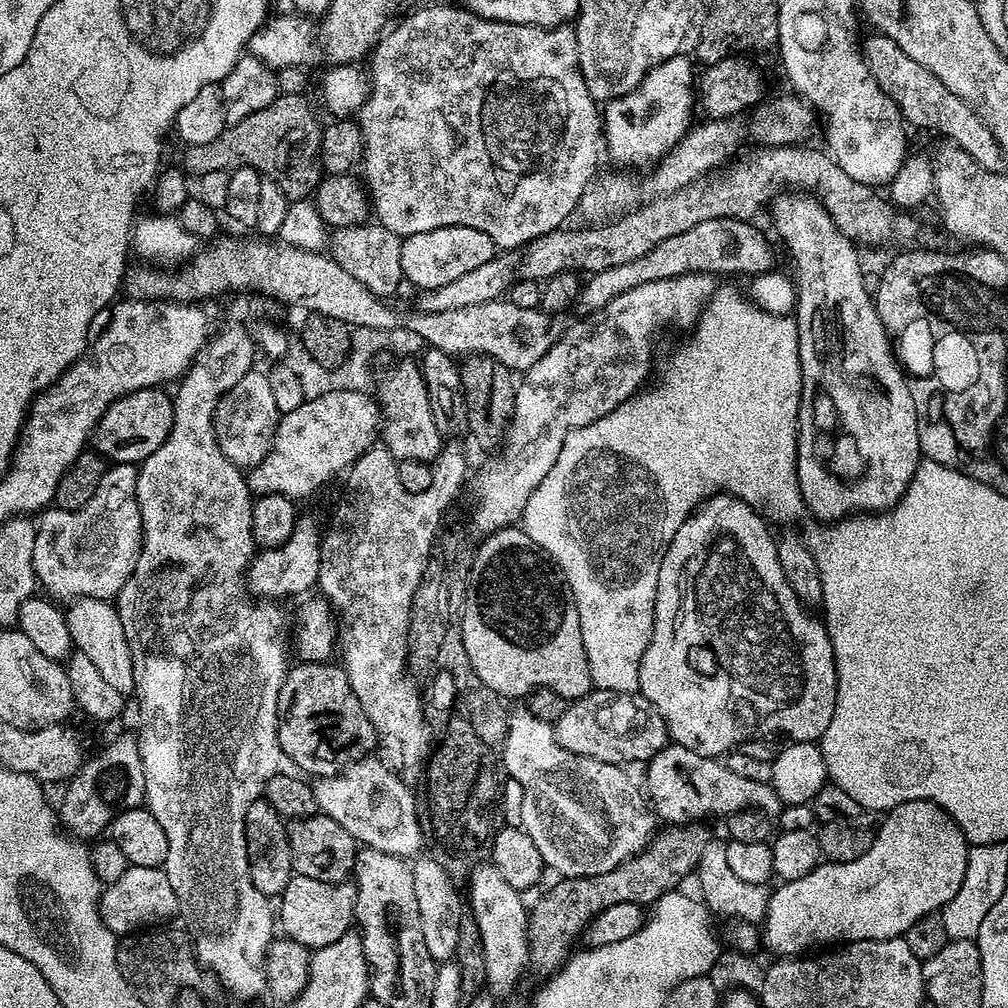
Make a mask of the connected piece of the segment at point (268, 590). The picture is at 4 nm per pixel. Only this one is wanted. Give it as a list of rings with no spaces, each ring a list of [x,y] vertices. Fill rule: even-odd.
[[[297,515],[296,525],[286,542],[277,548],[265,548],[257,551],[248,564],[246,583],[248,591],[257,598],[277,601],[280,596],[308,594],[318,585],[318,566],[320,565],[321,525],[316,525],[312,516]],[[311,588],[313,588],[311,590]],[[299,592],[304,592],[300,593]]]

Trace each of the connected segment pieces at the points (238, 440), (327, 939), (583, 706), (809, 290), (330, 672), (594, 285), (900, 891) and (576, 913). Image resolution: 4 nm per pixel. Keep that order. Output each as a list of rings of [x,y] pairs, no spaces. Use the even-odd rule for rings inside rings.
[[[267,371],[248,372],[220,399],[214,412],[214,430],[222,454],[241,470],[256,468],[270,450],[281,415],[274,403]]]
[[[293,875],[286,890],[278,897],[278,928],[287,939],[298,942],[303,948],[315,950],[330,946],[330,942],[338,942],[353,927],[355,906],[355,883]]]
[[[597,688],[573,701],[568,706],[564,717],[556,721],[554,731],[556,733],[556,743],[562,746],[563,749],[584,757],[593,757],[604,764],[617,766],[628,766],[630,762],[645,763],[663,749],[668,742],[664,719],[648,699],[640,693],[606,691]]]
[[[801,190],[781,191],[771,201],[772,224],[778,235],[784,239],[790,255],[796,259],[794,283],[796,285],[796,307],[794,319],[796,321],[796,341],[798,342],[798,358],[800,359],[800,373],[802,374],[802,390],[800,391],[800,409],[796,419],[796,477],[800,483],[800,493],[805,507],[818,516],[824,518],[844,518],[849,514],[879,514],[897,503],[904,496],[912,475],[916,473],[916,466],[922,459],[920,451],[920,435],[918,434],[918,418],[914,410],[914,398],[910,398],[908,378],[904,369],[900,367],[882,322],[878,318],[876,302],[871,291],[864,289],[864,272],[860,269],[860,256],[845,232],[832,220],[832,216],[823,207],[815,195]]]
[[[296,662],[289,667],[284,676],[282,688],[278,694],[278,742],[280,751],[301,768],[301,773],[310,772],[314,778],[333,776],[350,760],[347,748],[356,748],[355,755],[367,757],[368,752],[377,747],[376,732],[372,728],[370,718],[366,718],[366,710],[362,710],[362,702],[358,702],[358,694],[350,686],[348,676],[339,663],[333,662]]]
[[[718,217],[700,222],[680,232],[670,238],[662,240],[656,244],[650,252],[646,252],[644,256],[636,258],[626,264],[616,265],[610,269],[593,273],[583,283],[579,293],[579,305],[585,307],[585,311],[596,311],[606,304],[610,298],[617,297],[618,294],[626,293],[628,290],[640,286],[642,282],[652,282],[660,280],[669,280],[674,276],[684,276],[686,273],[707,272],[709,274],[717,274],[720,272],[726,274],[728,272],[740,272],[742,274],[750,274],[749,276],[757,276],[764,272],[771,271],[774,267],[774,248],[769,238],[756,226],[755,223],[747,220],[740,220],[732,217]]]
[[[911,800],[910,802],[902,802],[898,807],[891,809],[881,820],[884,821],[881,822],[880,829],[878,827],[875,829],[870,850],[863,852],[856,860],[851,860],[845,864],[821,862],[810,874],[797,880],[785,880],[779,885],[780,889],[777,890],[776,888],[771,893],[768,912],[762,919],[762,944],[764,948],[765,946],[768,947],[770,951],[776,952],[772,954],[780,958],[795,958],[815,949],[812,947],[819,940],[851,942],[854,940],[885,940],[895,936],[903,937],[904,932],[910,930],[910,926],[914,926],[914,922],[918,922],[918,918],[931,912],[940,912],[944,905],[950,902],[950,898],[954,898],[954,894],[958,894],[958,886],[962,886],[962,877],[966,875],[966,858],[970,845],[965,840],[962,830],[952,821],[952,817],[948,813],[943,812],[938,805],[933,804],[930,800]]]
[[[693,822],[661,827],[648,841],[646,847],[640,849],[635,856],[629,856],[627,860],[623,860],[618,866],[593,876],[570,876],[557,879],[557,884],[536,905],[531,905],[528,913],[528,962],[531,971],[541,972],[544,978],[559,971],[573,951],[572,943],[575,940],[577,943],[581,939],[584,929],[602,910],[610,906],[618,906],[618,902],[634,902],[641,906],[652,906],[667,892],[677,891],[682,885],[680,883],[688,875],[691,877],[697,871],[702,848],[706,846],[710,837],[710,831],[706,825],[708,824],[704,822]]]

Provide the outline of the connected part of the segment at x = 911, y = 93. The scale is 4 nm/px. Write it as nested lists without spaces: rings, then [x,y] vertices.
[[[883,34],[872,35],[876,36],[870,37],[869,40],[867,37],[863,41],[864,57],[874,78],[880,83],[885,94],[900,108],[905,121],[913,129],[933,128],[934,131],[949,136],[952,139],[949,141],[962,151],[969,152],[974,162],[978,162],[978,166],[991,172],[1004,172],[1006,154],[1002,146],[998,146],[994,134],[990,134],[986,122],[982,122],[982,118],[978,118],[978,114],[974,114],[974,110],[970,110],[970,106],[966,106],[966,102],[962,102],[958,94],[946,90],[946,86],[942,86],[942,82],[938,82],[938,78],[934,78],[934,74],[930,74],[926,66],[918,66],[918,62],[914,62],[914,58],[910,58],[910,54],[902,50],[902,46],[898,46]]]

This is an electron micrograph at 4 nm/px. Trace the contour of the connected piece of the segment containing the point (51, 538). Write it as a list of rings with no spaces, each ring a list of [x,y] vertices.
[[[113,463],[105,467],[102,482],[98,482],[98,490],[86,506],[74,510],[52,506],[39,513],[34,570],[49,597],[89,596],[111,601],[126,586],[144,539],[144,523],[136,501],[137,471],[137,465]]]

